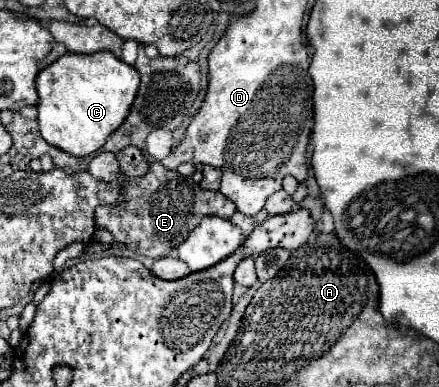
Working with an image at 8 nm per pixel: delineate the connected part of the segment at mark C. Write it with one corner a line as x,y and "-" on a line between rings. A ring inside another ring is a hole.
98,51
94,55
76,55
66,53
52,65
40,71
36,79
40,103
38,103
38,125
40,133
46,143
74,155
74,157
88,157
102,149
108,135
114,133
130,113
130,107
138,95
140,75
132,65
126,65
116,55
108,51

